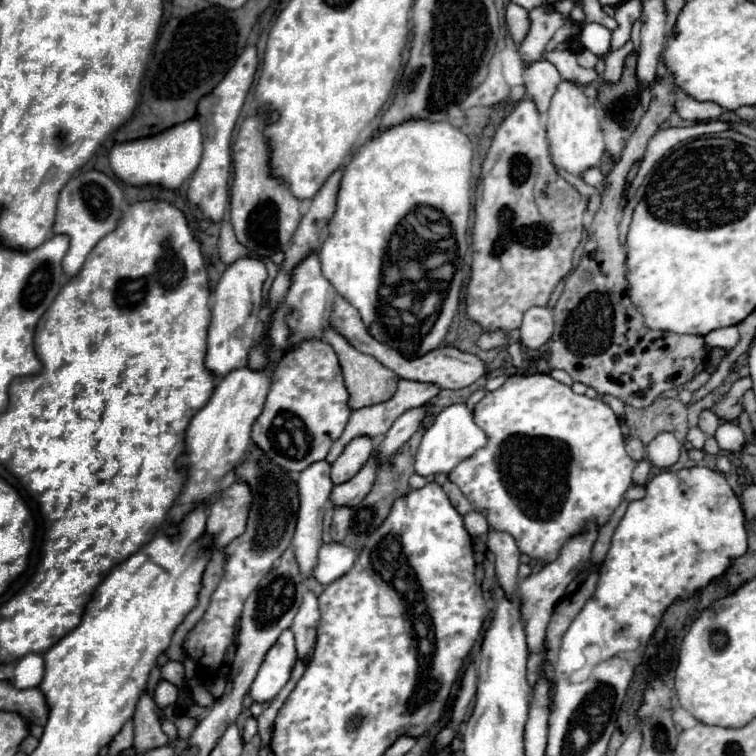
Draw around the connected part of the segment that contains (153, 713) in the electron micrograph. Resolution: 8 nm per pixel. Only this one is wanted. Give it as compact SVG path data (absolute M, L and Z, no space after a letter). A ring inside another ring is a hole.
M144 694L134 714L134 748L138 752L150 752L166 744L168 736L162 732L162 710L148 694Z

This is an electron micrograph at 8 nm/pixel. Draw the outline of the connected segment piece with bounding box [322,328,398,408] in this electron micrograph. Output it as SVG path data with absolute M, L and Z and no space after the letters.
M326 328L322 338L326 342L330 342L334 346L336 354L338 354L338 360L340 360L340 366L342 366L342 372L344 372L344 382L346 382L346 388L348 388L348 394L350 394L350 408L372 406L372 404L378 404L378 402L386 402L386 400L390 400L394 396L396 384L398 384L398 376L390 368L380 364L374 356L358 352L334 328Z

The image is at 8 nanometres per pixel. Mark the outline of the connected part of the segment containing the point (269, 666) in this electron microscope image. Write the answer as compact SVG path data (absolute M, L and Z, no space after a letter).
M284 630L278 642L268 650L258 676L250 686L250 696L256 702L270 702L288 682L296 658L294 634L290 630Z

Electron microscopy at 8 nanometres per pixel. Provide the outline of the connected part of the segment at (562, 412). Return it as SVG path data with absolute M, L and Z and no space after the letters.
M526 374L526 376L510 376L506 378L506 382L494 390L494 392L488 392L474 408L474 422L486 432L486 446L476 450L470 458L462 460L452 472L450 472L450 480L462 490L462 494L472 502L472 506L482 512L490 526L494 530L502 530L502 532L508 532L514 536L518 548L522 554L528 554L530 558L536 558L536 560L542 560L542 564L548 564L552 562L556 556L558 556L558 550L562 548L562 544L578 534L588 520L594 520L598 526L606 524L610 514L620 506L622 498L624 498L624 492L628 490L628 486L632 484L632 472L636 468L636 462L626 454L624 450L624 436L622 436L622 430L620 430L620 422L616 418L616 414L612 412L612 408L602 400L602 398L588 398L584 394L576 394L572 392L570 386L554 380L550 374Z

